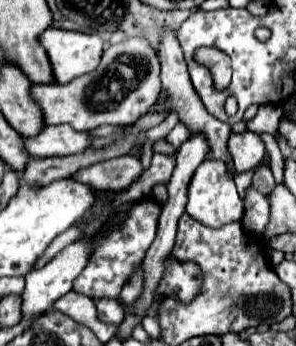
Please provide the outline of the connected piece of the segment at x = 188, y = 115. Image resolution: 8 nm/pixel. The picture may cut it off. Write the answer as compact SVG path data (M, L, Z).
M162 29L160 33L160 47L158 47L158 57L160 57L160 63L162 63L162 87L168 91L170 95L170 103L168 105L156 105L152 107L152 111L158 111L158 109L174 109L180 117L180 121L184 121L192 131L198 131L198 129L204 129L206 135L208 135L208 141L210 141L210 157L212 159L220 159L224 163L228 163L228 169L234 171L232 167L232 161L228 159L228 151L224 151L224 143L228 141L228 135L232 133L230 131L230 125L228 123L220 123L216 117L208 115L208 111L204 111L204 105L200 103L200 97L196 95L196 91L192 91L192 81L188 77L188 71L186 71L186 61L184 61L184 53L182 53L182 47L176 39L176 33L172 29Z

